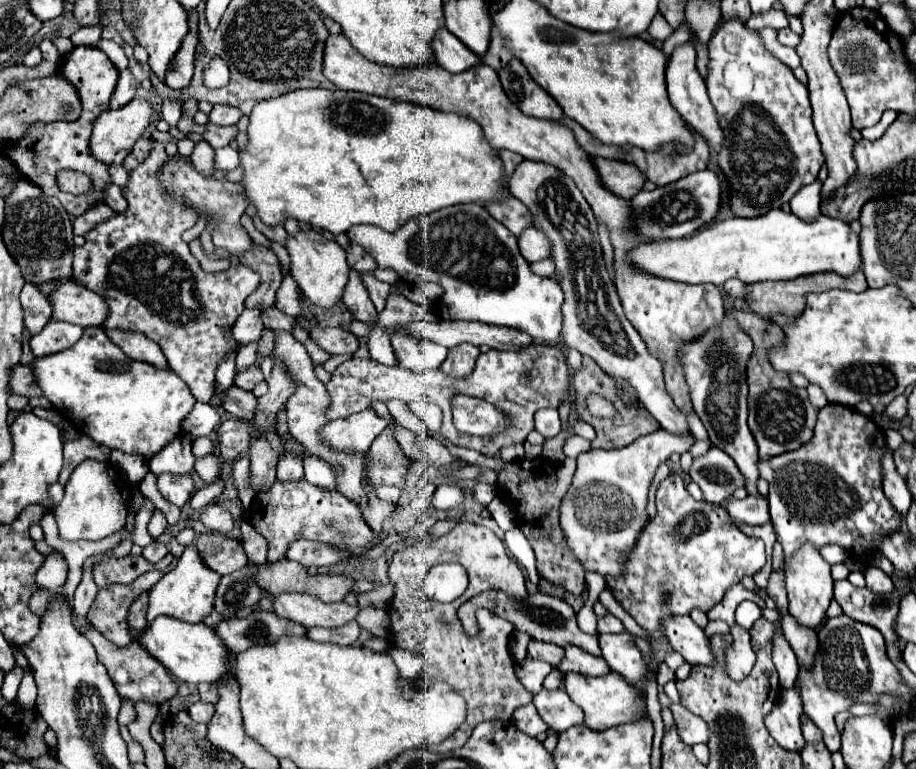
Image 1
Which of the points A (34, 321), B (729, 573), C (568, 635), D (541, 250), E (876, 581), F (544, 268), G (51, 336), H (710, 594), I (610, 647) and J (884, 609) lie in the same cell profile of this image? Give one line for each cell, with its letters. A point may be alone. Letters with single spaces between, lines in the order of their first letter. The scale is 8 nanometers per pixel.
A
B H
C
D
E
F
G
I
J

